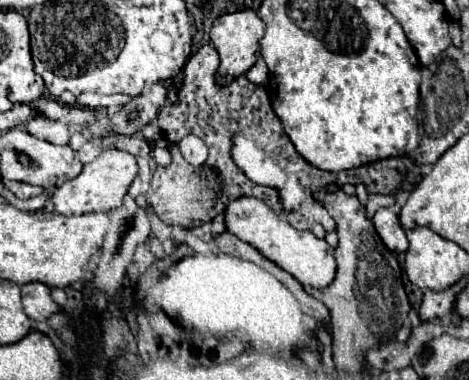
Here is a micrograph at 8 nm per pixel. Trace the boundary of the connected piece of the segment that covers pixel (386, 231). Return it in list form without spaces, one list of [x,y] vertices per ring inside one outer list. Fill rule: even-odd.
[[[379,209],[373,215],[373,225],[375,225],[379,237],[385,241],[385,245],[387,245],[389,251],[395,251],[395,253],[407,251],[409,243],[407,243],[405,231],[401,229],[399,219],[389,209]]]

